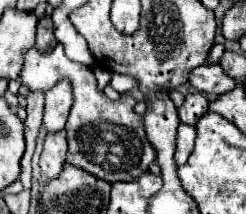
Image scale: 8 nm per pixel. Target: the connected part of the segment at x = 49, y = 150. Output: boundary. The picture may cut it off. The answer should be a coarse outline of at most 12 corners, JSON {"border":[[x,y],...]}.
{"border":[[46,135],[42,175],[52,181],[66,159],[66,135]]}

